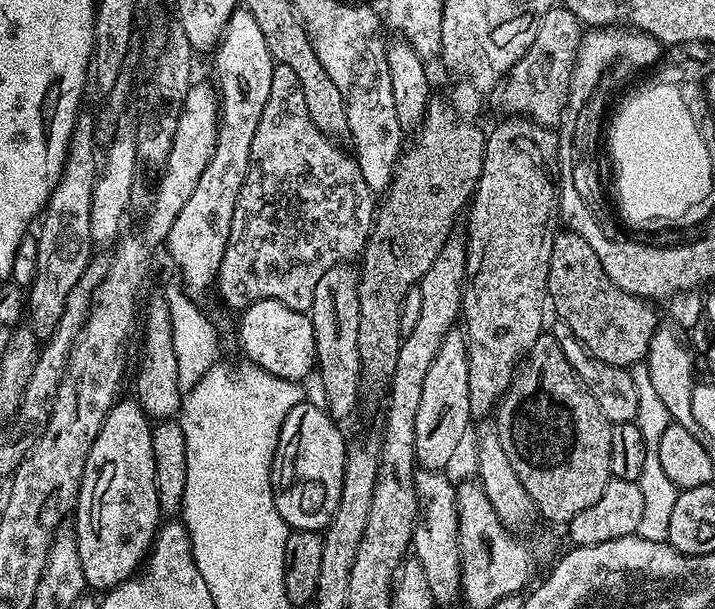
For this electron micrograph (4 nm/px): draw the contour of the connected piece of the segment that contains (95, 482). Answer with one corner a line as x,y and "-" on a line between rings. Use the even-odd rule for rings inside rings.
120,398
113,403
112,409
106,414
106,418
102,422
102,430
98,430
98,438
94,438
94,446
90,446
90,454
86,458
86,470
82,474
82,482
80,483
80,497
77,498
74,509
74,527
76,529
76,541
78,542
78,558
82,558
82,574
84,575
85,585
89,589
101,588
101,590
107,590
109,588
116,588
123,580
129,580
130,577
136,575
138,569
143,565
162,523
162,513
160,511
160,503
158,502
158,490
156,489
156,475
154,474
152,429
153,425
150,423
150,418
145,415
135,399
128,398
128,400
123,400
123,398

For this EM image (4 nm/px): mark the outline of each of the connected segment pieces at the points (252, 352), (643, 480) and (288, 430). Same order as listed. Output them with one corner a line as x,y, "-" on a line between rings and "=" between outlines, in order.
253,300
240,316
240,348
263,372
303,382
316,367
314,326
311,315
290,310
277,300
=
641,362
632,365
630,369
634,378
634,387
638,390
638,414
635,423
638,430
642,430
644,445
649,453
646,462
642,462
642,474
638,481
642,490
642,518
638,522
638,530
635,535
646,538
650,542
665,542
670,530
670,514
674,511
677,487
670,478
666,478
666,470
662,470
662,462
658,462
655,453
658,450
658,442
662,442
662,434
670,422
666,405
662,403
662,398
658,398
658,393
654,390
653,383
650,382
650,370
647,363
=
307,402
294,406
294,410
290,410
290,414
284,419
284,425
280,431
280,441
276,447
276,457
272,459
272,497
274,498
274,506
278,510
278,514
286,521
289,529
320,532
328,527
330,518
334,518
334,510
338,510
338,500
342,498
342,478
344,477
344,467
346,466
346,458
348,457
348,444
346,443
346,439
344,440
343,434
340,433
340,428
341,425
333,420
325,409

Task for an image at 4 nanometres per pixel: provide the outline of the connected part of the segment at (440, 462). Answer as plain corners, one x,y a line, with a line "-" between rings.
453,330
442,338
442,346
430,362
430,371
426,374
426,386
422,386
422,402
418,405
418,419
414,422
414,446
416,447
416,462
421,469
429,472
439,472
447,469
447,464
456,456
464,435
468,432
468,423
474,420
470,410
470,390
468,389
468,342
465,333

